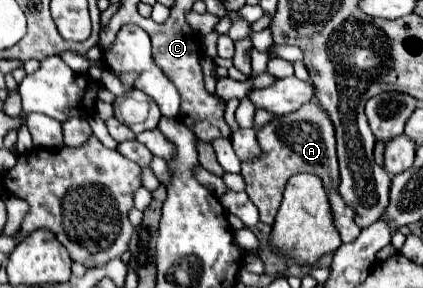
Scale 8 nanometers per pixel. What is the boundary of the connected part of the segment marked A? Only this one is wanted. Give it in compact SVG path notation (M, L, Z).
M311 101L307 105L301 105L295 113L287 113L283 117L275 117L269 123L265 123L261 129L257 129L257 141L259 149L263 149L263 155L243 161L243 179L247 183L247 195L253 201L253 205L259 209L259 221L265 225L271 225L275 221L277 209L283 199L285 183L295 173L311 173L321 177L323 187L327 189L331 213L333 213L333 225L341 235L343 243L351 243L359 237L361 229L353 221L353 209L347 207L347 203L339 197L339 167L337 167L337 155L335 155L335 127L331 125L331 119L327 113L323 113L323 107L319 101Z

